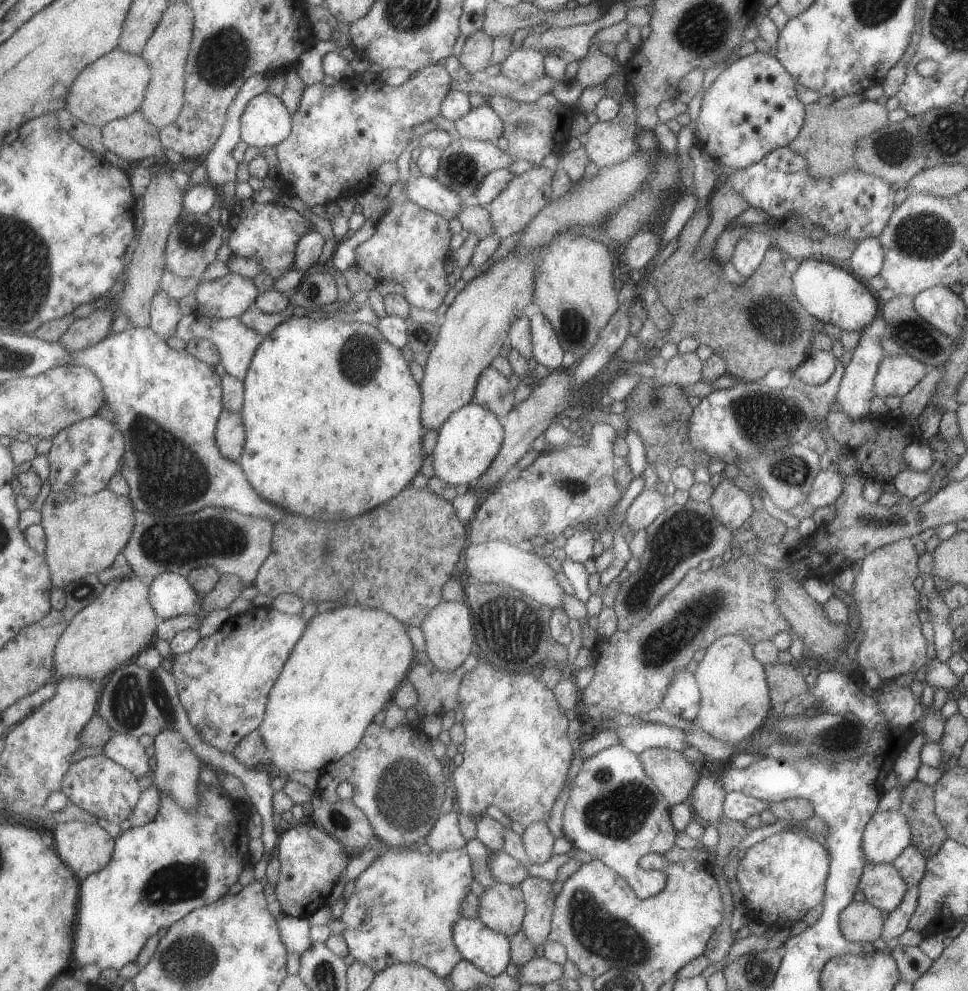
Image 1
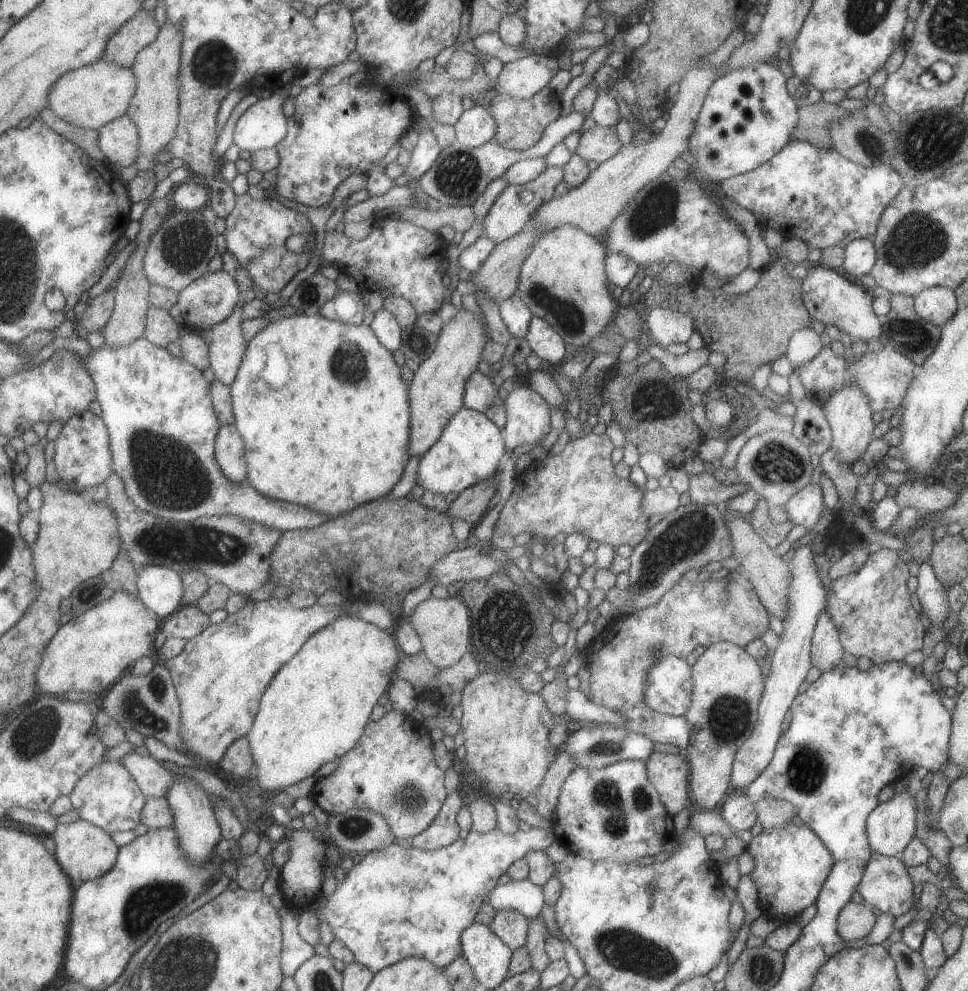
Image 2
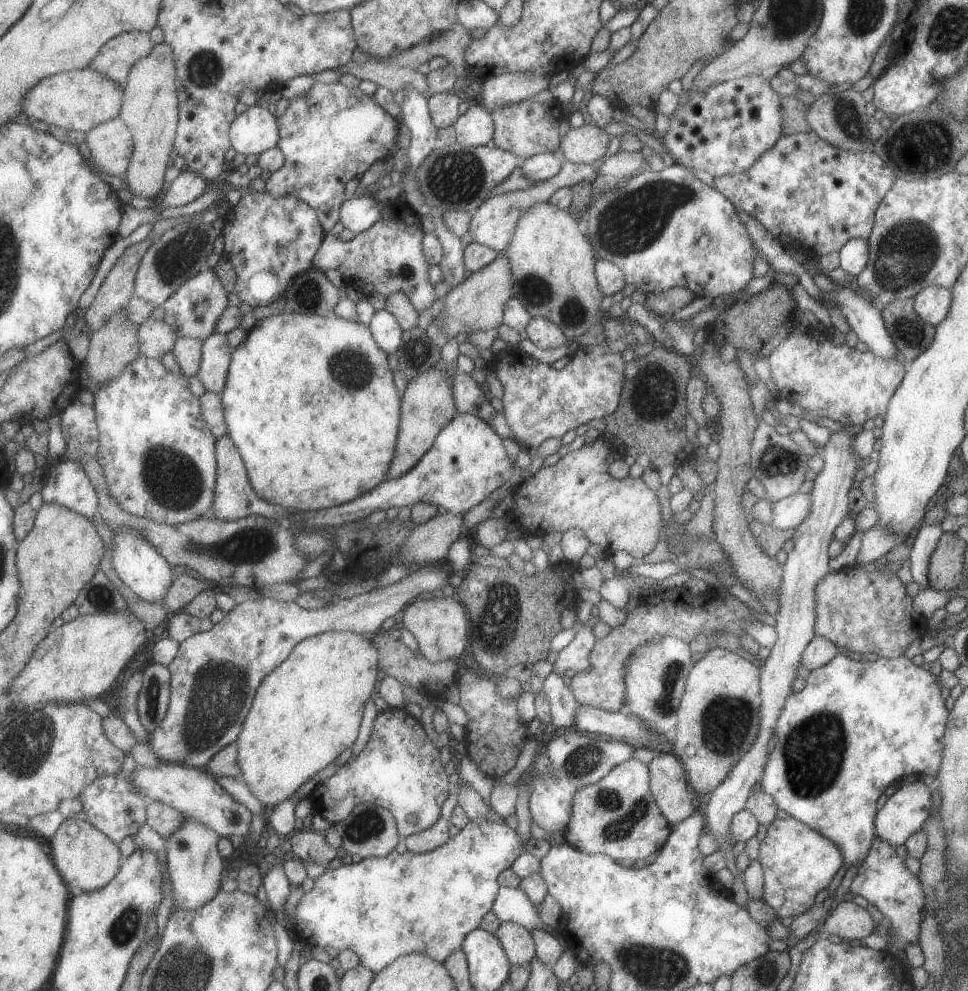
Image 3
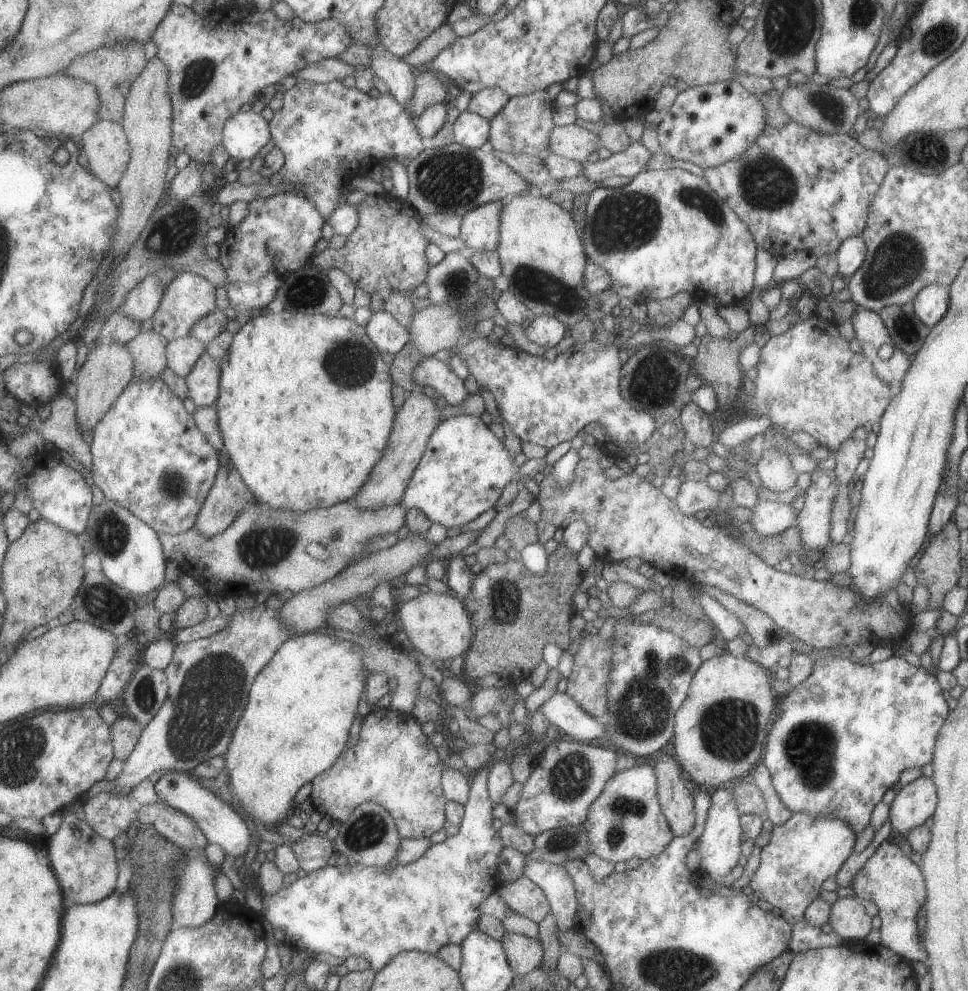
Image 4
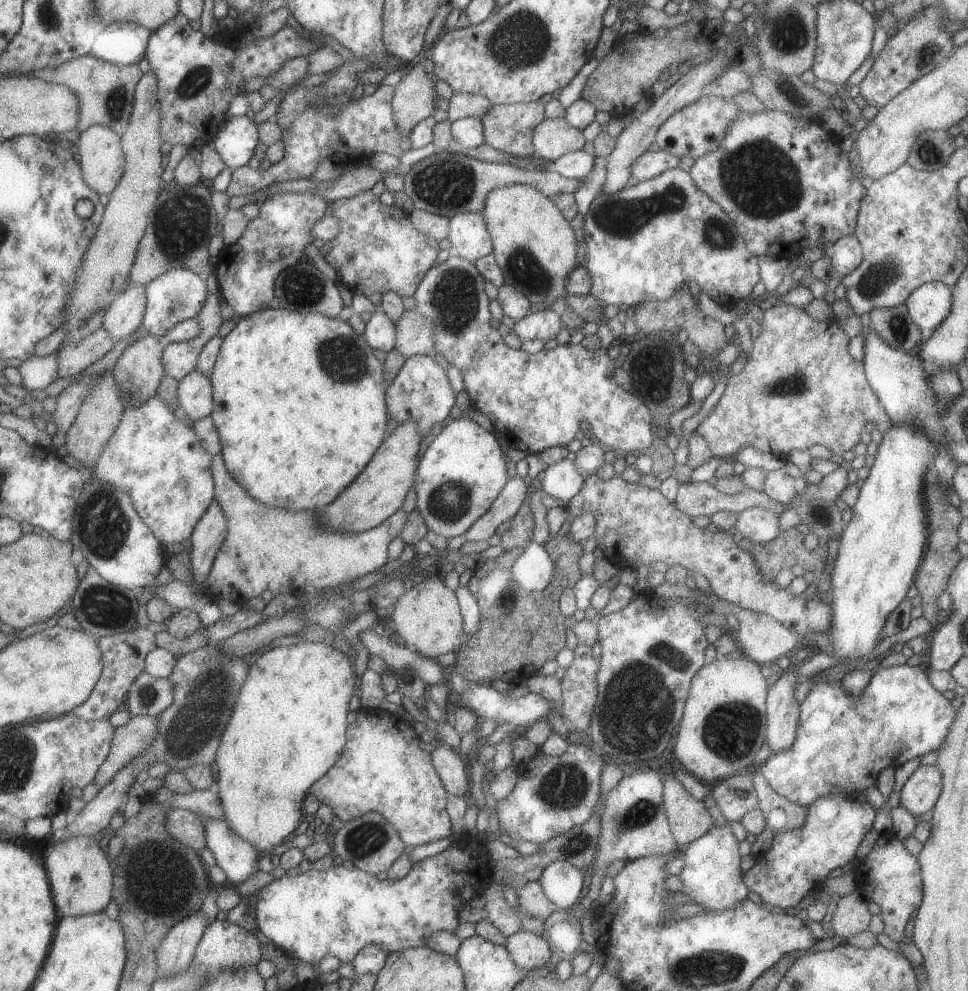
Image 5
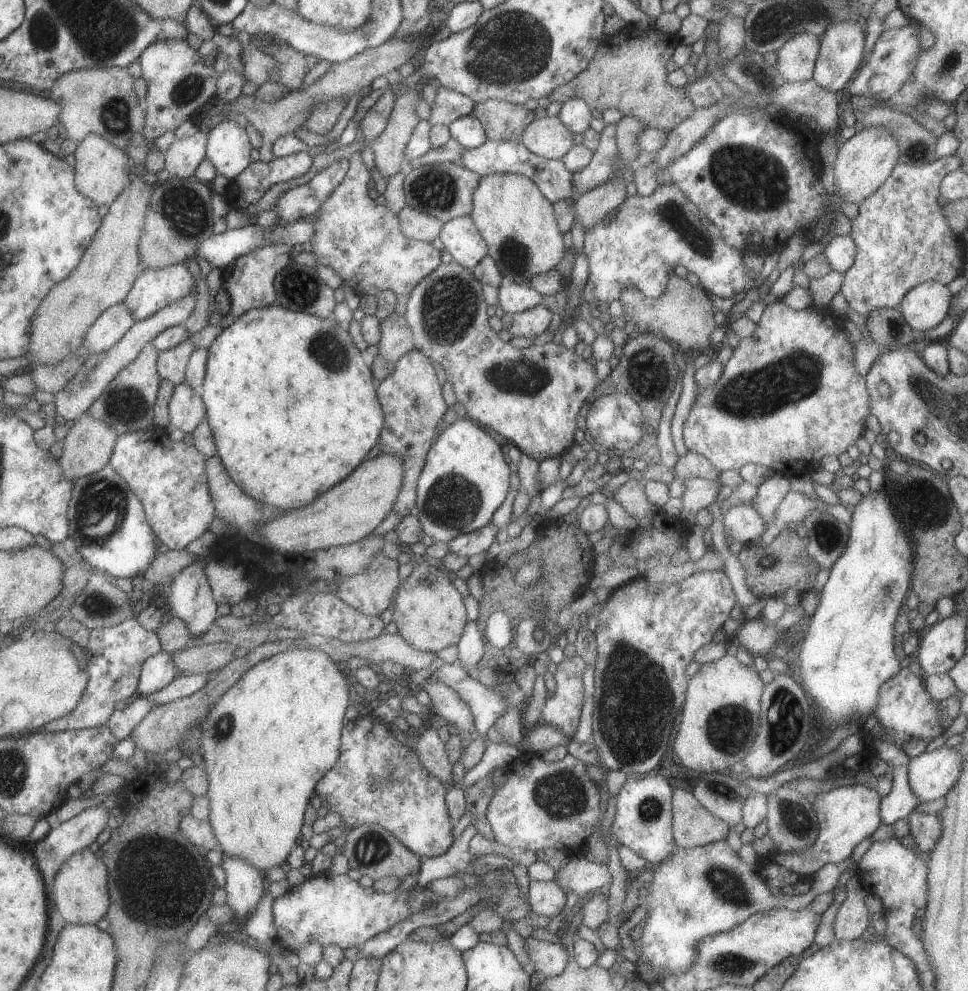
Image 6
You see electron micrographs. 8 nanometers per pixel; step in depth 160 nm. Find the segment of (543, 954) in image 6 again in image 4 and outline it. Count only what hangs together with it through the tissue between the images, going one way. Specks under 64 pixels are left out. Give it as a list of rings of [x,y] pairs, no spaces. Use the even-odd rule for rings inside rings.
[[[505,931],[499,941],[513,974],[527,974],[541,964],[543,948],[539,940]]]

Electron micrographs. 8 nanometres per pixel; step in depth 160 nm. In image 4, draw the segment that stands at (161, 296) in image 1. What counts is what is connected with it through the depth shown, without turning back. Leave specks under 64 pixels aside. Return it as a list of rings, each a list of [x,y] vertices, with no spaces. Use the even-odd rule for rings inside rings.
[[[153,329],[137,333],[126,347],[134,362],[133,377],[149,380],[162,374],[166,367],[165,347],[167,340]]]

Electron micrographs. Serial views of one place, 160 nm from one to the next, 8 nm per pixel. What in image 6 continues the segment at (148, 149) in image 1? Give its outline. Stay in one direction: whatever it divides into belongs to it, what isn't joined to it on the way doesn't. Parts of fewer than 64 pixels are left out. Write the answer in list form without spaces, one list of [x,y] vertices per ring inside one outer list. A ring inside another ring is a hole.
[[[91,133],[83,137],[73,155],[75,188],[83,196],[91,199],[95,206],[103,204],[108,207],[130,179],[131,162],[128,156],[102,136]]]

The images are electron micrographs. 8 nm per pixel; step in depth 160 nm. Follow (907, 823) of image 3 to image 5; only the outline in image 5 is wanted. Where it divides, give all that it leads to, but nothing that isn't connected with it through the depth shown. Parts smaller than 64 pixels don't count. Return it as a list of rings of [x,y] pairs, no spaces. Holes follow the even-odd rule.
[[[918,766],[901,787],[899,804],[912,816],[920,816],[934,807],[941,789],[942,780],[937,767]]]

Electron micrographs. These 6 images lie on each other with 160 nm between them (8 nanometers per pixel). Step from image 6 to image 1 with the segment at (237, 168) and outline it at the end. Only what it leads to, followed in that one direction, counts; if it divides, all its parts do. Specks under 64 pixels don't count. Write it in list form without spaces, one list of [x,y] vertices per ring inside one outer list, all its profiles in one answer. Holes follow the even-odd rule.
[[[263,92],[244,107],[239,140],[259,150],[276,146],[290,134],[290,116],[277,96]]]

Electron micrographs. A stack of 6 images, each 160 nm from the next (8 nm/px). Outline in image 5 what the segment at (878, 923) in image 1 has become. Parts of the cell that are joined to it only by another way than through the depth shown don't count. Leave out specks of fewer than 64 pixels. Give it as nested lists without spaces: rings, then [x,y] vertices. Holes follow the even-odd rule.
[[[857,890],[841,895],[836,902],[836,908],[832,916],[831,928],[836,941],[844,941],[859,934],[867,928],[872,914],[868,909],[869,901]]]

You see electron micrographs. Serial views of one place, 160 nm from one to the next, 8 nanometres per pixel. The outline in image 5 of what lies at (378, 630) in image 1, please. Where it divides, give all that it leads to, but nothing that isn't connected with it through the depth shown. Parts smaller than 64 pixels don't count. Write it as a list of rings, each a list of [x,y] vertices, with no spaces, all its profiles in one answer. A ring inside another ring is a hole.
[[[310,637],[299,640],[294,645],[284,645],[280,647],[267,648],[260,653],[252,656],[250,667],[248,668],[247,678],[244,680],[243,686],[240,688],[239,696],[232,710],[230,719],[223,729],[222,735],[219,737],[217,752],[215,753],[215,762],[212,765],[213,770],[218,772],[218,797],[224,810],[224,818],[228,827],[241,839],[246,840],[260,855],[267,854],[269,850],[288,840],[297,827],[297,822],[301,818],[301,806],[308,792],[308,788],[317,779],[320,779],[332,764],[339,758],[340,752],[343,750],[346,741],[346,728],[348,725],[347,705],[349,698],[353,696],[353,690],[357,686],[358,678],[355,675],[353,664],[349,662],[349,658],[338,649],[333,648],[331,644],[325,641],[312,640]]]

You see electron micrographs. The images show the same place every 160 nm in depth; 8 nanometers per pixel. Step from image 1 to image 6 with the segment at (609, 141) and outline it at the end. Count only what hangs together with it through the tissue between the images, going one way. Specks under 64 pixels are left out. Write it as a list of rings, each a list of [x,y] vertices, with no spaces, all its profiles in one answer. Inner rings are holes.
[[[557,115],[533,119],[523,131],[521,143],[529,152],[546,159],[561,159],[574,145],[573,134]]]

